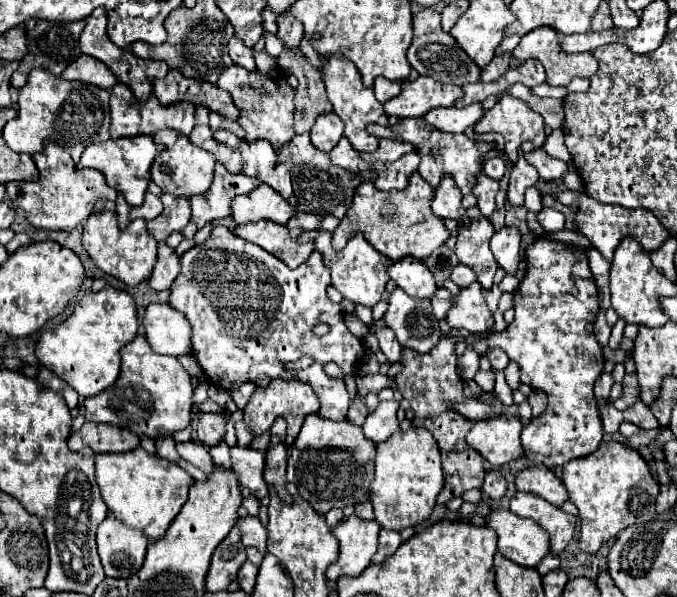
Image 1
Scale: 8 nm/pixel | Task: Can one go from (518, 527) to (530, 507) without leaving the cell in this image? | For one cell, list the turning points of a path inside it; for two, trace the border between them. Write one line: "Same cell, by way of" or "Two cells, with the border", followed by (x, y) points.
Two cells, with the border (509, 508), (511, 512), (514, 512), (521, 518), (534, 520), (534, 523), (537, 523), (538, 527), (541, 527), (542, 531), (549, 535), (549, 554)

